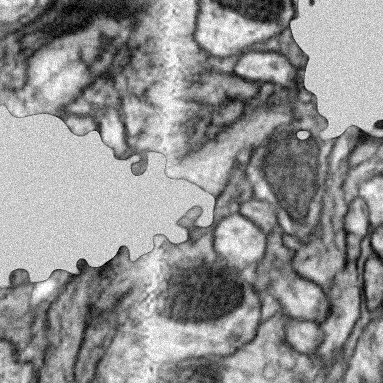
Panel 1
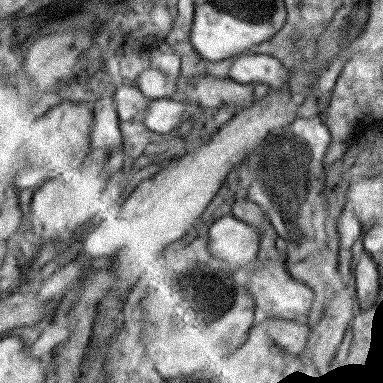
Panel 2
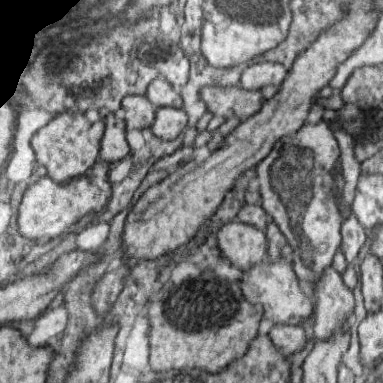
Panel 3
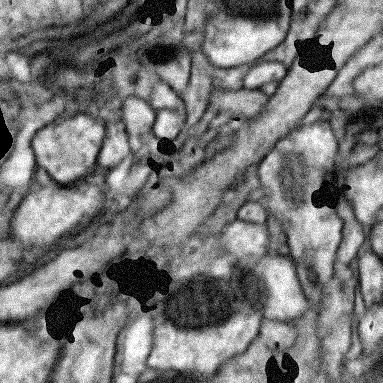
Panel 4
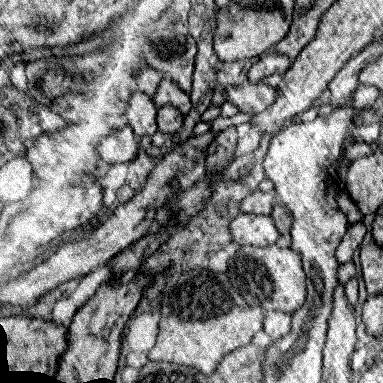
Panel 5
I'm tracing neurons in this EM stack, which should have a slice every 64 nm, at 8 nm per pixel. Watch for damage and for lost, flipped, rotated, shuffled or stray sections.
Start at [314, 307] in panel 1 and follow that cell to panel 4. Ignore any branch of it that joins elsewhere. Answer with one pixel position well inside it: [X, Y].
[271, 284]

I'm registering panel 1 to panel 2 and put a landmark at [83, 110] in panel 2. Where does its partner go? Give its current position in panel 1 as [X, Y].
[90, 125]

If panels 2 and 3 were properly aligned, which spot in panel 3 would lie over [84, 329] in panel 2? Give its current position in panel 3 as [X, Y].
[77, 323]

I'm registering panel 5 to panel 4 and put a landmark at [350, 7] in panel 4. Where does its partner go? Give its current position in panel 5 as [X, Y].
[353, 0]

